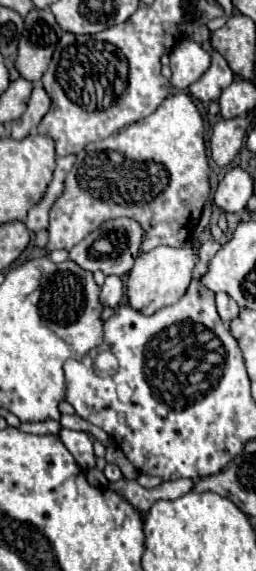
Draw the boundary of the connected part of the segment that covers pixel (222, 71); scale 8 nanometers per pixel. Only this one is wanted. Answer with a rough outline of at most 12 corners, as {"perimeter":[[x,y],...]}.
{"perimeter":[[214,51],[210,69],[190,93],[200,101],[216,101],[232,81],[228,61]]}

